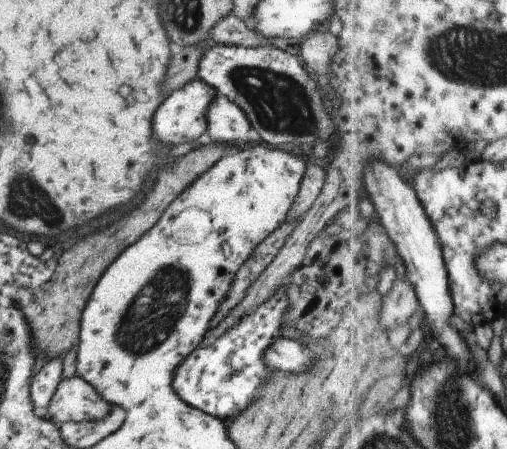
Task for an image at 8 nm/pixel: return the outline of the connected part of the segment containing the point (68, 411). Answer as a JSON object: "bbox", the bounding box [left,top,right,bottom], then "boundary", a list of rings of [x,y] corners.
{"bbox":[47,373,111,425],"boundary":[[[76,373],[61,380],[47,409],[49,417],[61,425],[102,419],[111,410],[111,404]]]}

